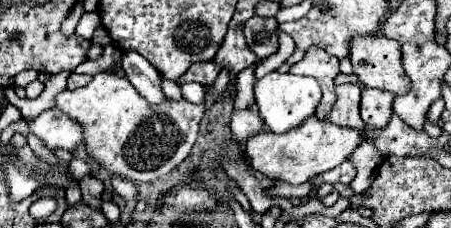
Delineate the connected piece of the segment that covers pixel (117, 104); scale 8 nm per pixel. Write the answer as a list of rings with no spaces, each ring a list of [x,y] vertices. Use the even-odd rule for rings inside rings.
[[[105,71],[95,75],[93,81],[81,89],[61,91],[55,97],[55,107],[83,127],[83,145],[85,145],[87,153],[103,169],[107,169],[115,177],[121,177],[121,179],[127,179],[133,183],[149,183],[149,181],[161,179],[161,177],[169,175],[173,169],[177,169],[179,163],[191,153],[191,149],[195,145],[199,121],[205,111],[205,103],[195,105],[185,99],[181,99],[181,101],[167,99],[161,105],[153,105],[133,89],[133,85],[129,83],[129,79],[125,79],[123,73],[105,73]]]

